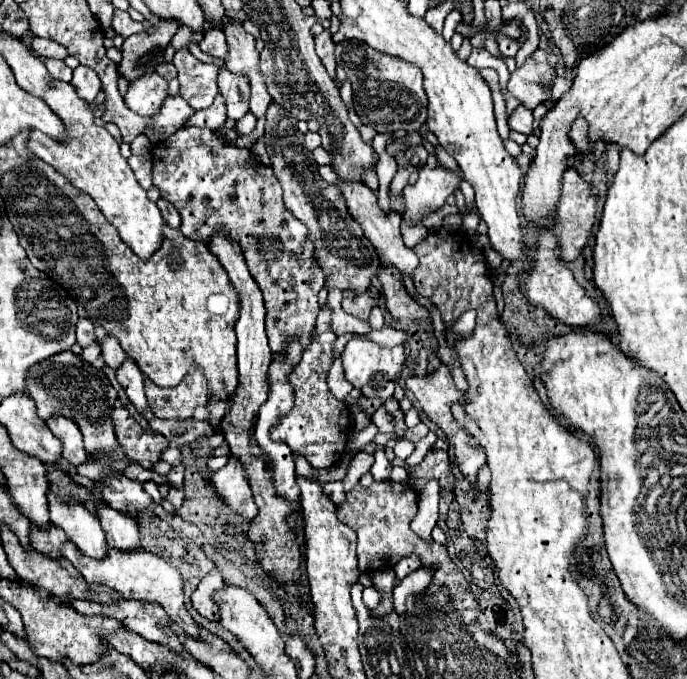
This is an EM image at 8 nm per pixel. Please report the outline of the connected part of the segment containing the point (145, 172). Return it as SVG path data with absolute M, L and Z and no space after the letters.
M131 156L129 166L135 172L135 178L145 190L151 188L151 156Z

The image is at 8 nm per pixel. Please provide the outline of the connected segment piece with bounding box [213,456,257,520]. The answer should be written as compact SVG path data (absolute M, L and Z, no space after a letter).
M229 456L229 462L213 474L213 484L221 492L223 500L227 500L231 512L241 514L247 520L253 520L257 516L251 486L249 482L245 482L245 470L241 470L241 462L237 462L237 458Z

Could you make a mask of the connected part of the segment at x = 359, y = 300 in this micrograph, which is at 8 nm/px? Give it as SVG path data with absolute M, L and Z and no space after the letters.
M369 290L365 294L353 294L353 292L343 294L343 310L355 314L357 318L369 318L373 306L375 306L375 296L369 294Z

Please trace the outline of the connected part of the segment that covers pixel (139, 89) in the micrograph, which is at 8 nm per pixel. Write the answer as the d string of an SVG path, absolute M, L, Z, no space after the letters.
M145 74L137 82L129 82L125 104L139 116L151 116L157 112L167 96L167 80L159 74Z

